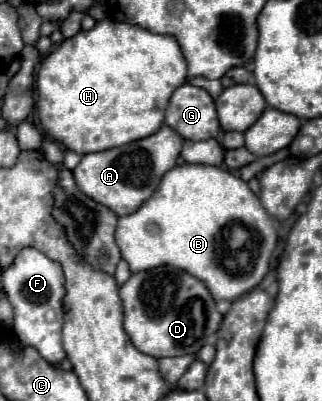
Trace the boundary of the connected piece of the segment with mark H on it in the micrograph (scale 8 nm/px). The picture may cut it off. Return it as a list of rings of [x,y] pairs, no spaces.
[[[104,18],[96,22],[92,30],[80,30],[76,36],[66,38],[58,48],[42,58],[36,78],[38,116],[50,136],[60,140],[64,148],[78,154],[100,152],[158,132],[164,122],[164,112],[172,92],[184,82],[186,60],[174,36],[154,34],[136,24]]]

